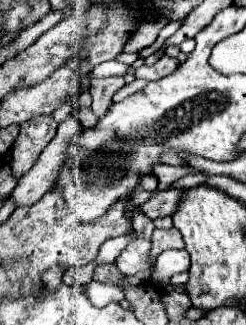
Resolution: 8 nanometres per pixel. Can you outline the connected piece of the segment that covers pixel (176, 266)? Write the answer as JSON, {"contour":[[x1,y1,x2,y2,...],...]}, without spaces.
{"contour":[[165,250,157,256,157,270,151,280,159,286,167,286,173,274,189,270,189,252,187,250]]}

